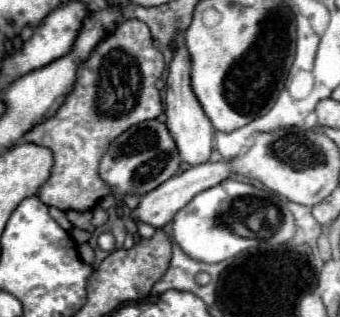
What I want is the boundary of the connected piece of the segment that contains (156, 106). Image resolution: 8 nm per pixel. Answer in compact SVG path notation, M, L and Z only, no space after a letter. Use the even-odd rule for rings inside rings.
M122 18L116 28L98 42L90 56L78 66L76 84L60 110L22 136L22 142L46 146L54 152L52 176L38 192L38 198L46 206L92 210L104 196L110 196L110 186L98 178L102 154L106 154L110 142L130 126L152 120L162 112L162 98L154 84L162 76L164 66L164 56L154 46L150 28L142 20Z

